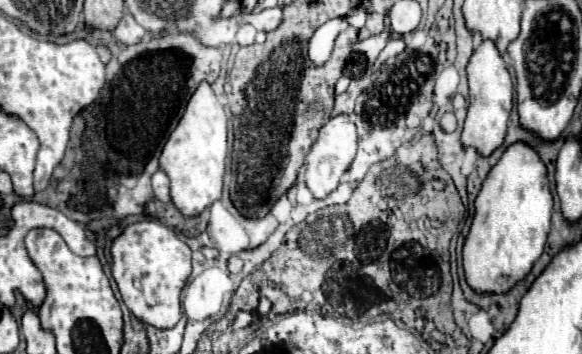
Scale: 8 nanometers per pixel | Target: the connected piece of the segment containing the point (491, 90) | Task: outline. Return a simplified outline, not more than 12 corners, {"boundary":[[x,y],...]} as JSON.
{"boundary":[[493,41],[467,65],[461,143],[489,157],[503,145],[513,85]]}

